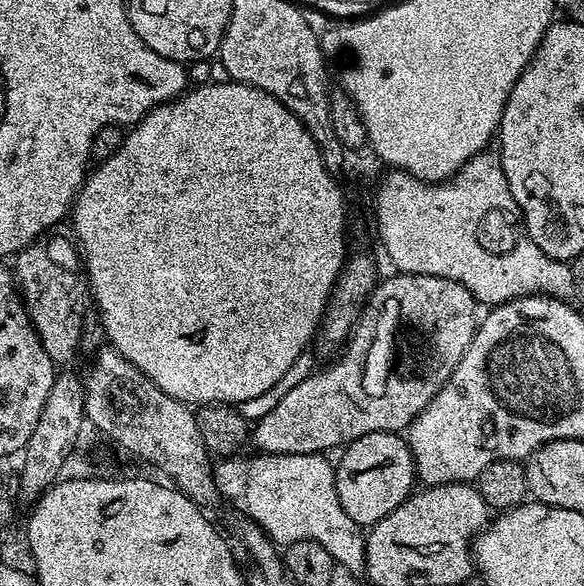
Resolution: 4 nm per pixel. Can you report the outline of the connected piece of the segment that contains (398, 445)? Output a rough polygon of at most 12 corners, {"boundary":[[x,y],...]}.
{"boundary":[[367,432],[335,462],[339,504],[372,528],[414,493],[400,433]]}

